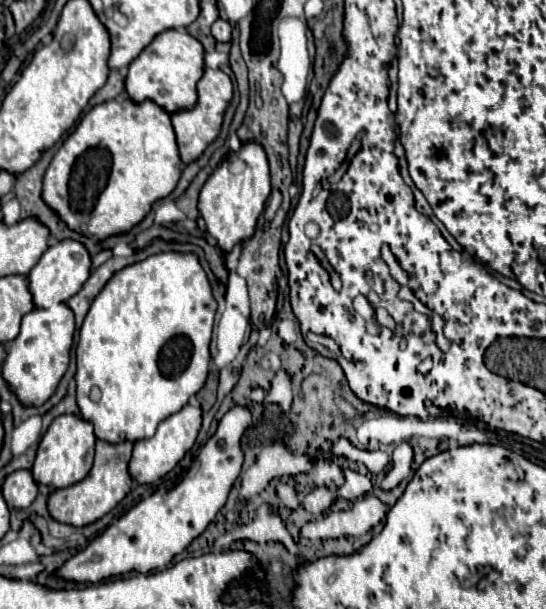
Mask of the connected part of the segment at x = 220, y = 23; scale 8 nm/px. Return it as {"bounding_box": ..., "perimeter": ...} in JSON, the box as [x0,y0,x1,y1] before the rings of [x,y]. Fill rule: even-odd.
{"bounding_box":[212,18,232,42],"perimeter":[[[218,18],[214,24],[212,24],[212,36],[218,40],[218,42],[230,42],[232,38],[232,28],[226,20]]]}

